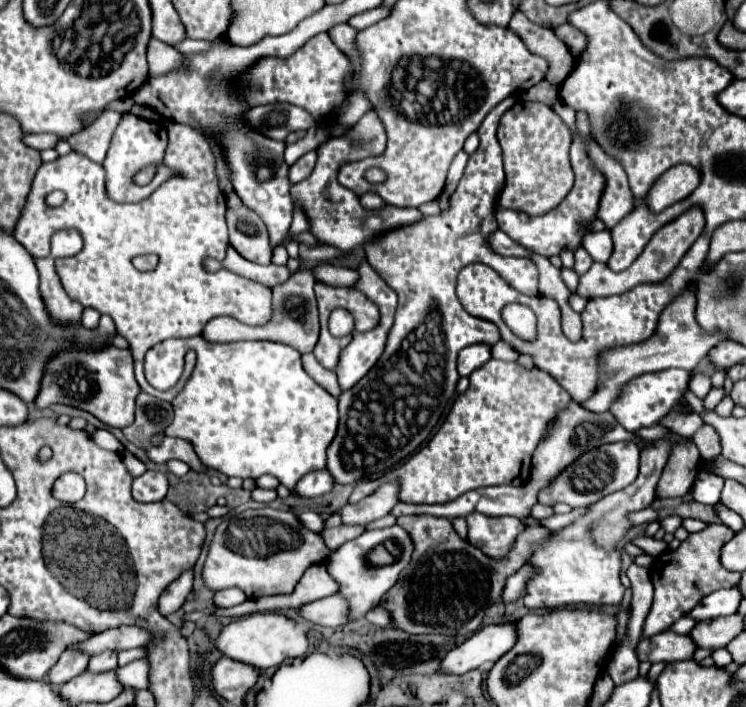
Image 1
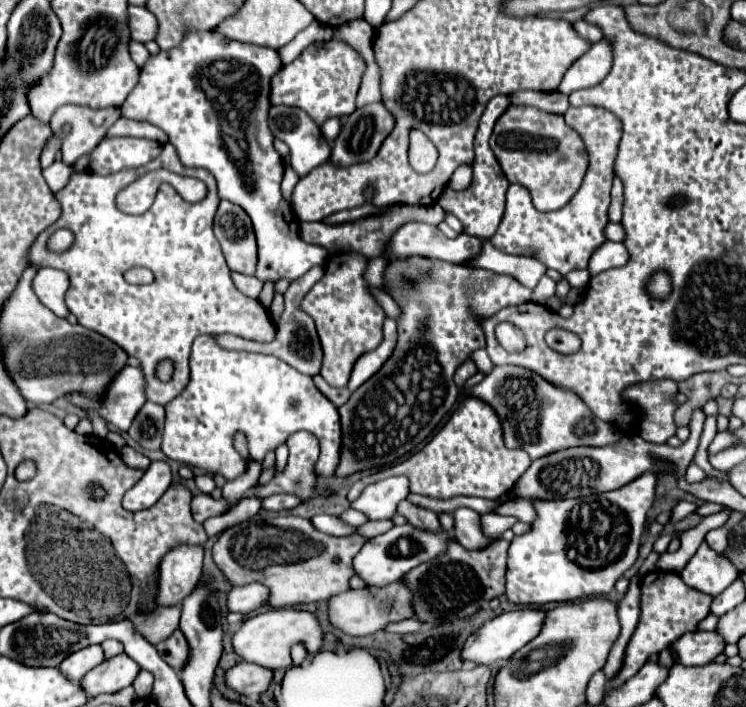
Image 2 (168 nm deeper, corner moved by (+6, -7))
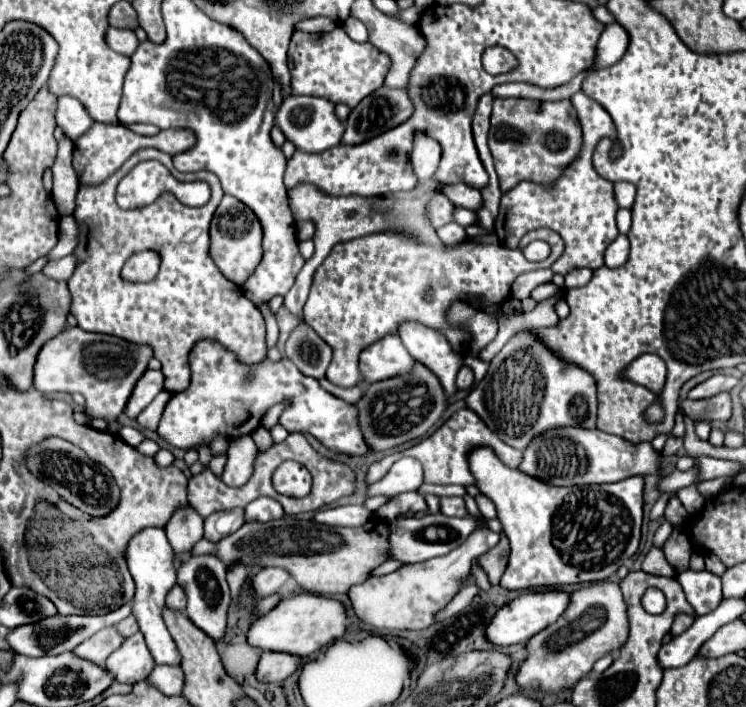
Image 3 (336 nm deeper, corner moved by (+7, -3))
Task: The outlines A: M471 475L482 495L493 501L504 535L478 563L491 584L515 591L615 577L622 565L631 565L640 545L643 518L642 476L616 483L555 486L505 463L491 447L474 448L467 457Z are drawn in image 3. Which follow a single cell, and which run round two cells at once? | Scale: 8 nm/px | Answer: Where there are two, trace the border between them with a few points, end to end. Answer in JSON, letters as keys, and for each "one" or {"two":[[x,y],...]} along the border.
{"A":{"two":[[505,534],[509,541],[509,555],[506,567],[499,579],[500,584]]}}

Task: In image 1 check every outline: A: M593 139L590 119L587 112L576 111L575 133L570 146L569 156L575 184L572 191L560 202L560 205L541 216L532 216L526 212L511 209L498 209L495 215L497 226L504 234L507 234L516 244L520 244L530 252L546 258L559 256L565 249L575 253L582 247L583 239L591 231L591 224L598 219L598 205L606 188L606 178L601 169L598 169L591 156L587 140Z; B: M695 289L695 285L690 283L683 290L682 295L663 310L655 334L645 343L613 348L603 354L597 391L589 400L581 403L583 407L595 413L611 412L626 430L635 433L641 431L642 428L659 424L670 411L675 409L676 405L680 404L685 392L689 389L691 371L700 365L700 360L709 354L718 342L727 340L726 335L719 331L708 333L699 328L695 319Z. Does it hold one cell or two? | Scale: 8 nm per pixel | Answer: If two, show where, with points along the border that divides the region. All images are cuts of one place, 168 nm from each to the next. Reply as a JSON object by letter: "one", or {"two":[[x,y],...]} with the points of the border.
{"A":"one","B":{"two":[[690,373],[681,368],[671,367],[633,378],[624,387],[609,410]]}}

